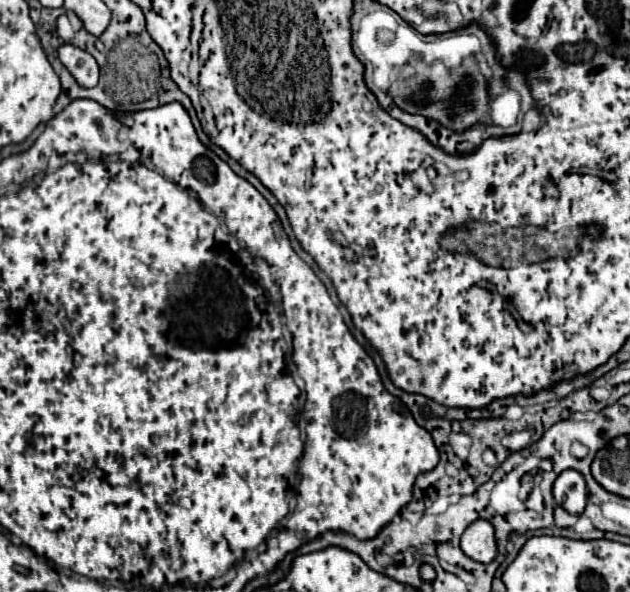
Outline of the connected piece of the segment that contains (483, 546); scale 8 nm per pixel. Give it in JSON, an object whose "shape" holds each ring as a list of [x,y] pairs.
{"shape":[[[487,520],[473,522],[461,536],[461,550],[483,564],[489,564],[497,554],[493,526]]]}

